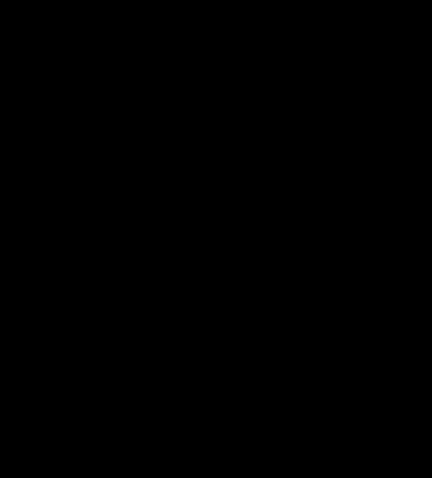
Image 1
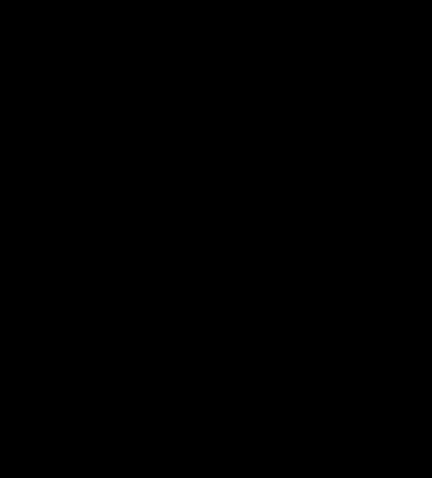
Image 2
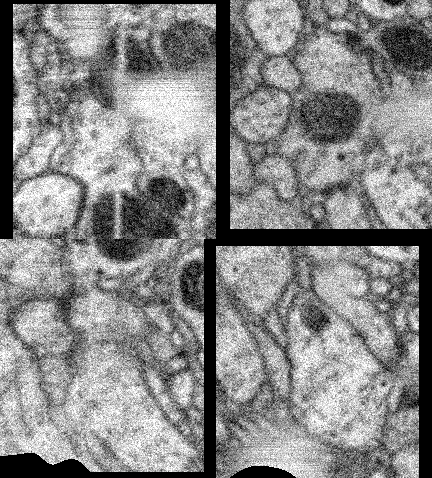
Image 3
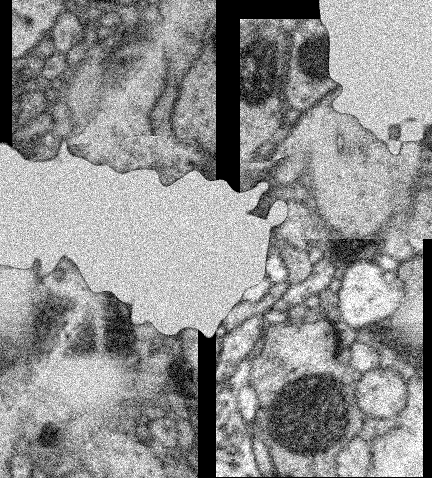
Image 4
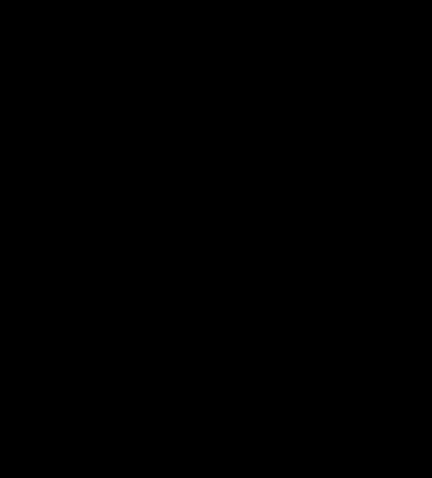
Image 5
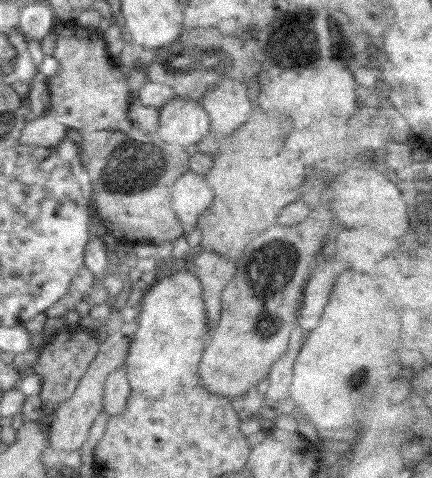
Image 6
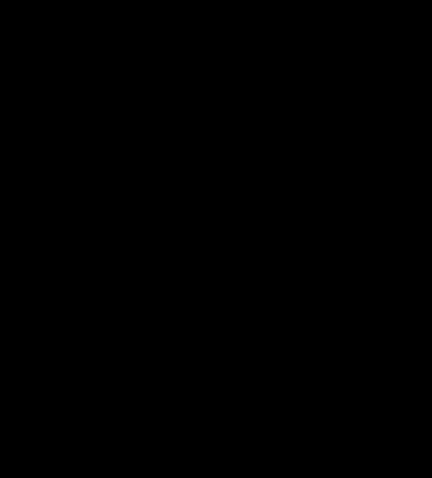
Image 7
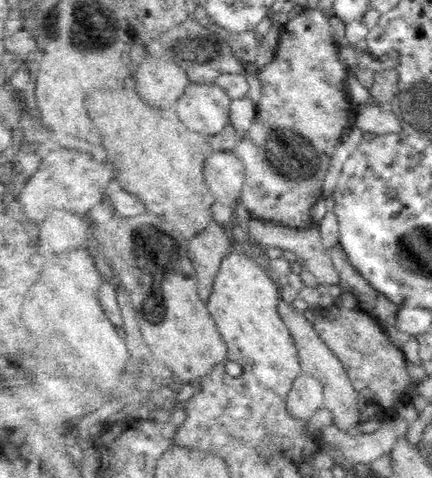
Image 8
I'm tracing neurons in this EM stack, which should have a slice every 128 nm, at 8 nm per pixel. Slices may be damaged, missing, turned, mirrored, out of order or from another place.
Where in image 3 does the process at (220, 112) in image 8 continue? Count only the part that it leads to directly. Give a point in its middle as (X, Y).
(260, 116)

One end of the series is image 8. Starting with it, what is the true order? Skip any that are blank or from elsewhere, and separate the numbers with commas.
8, 6, 4, 3

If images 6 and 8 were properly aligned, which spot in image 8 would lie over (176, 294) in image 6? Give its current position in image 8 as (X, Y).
(244, 281)

